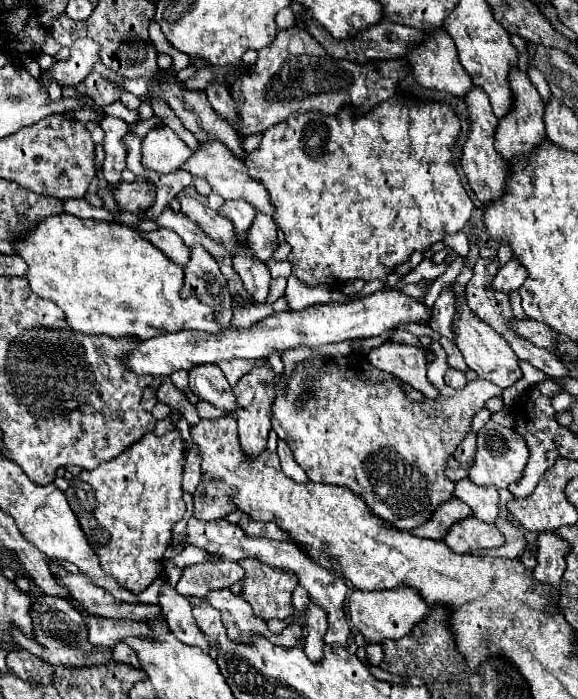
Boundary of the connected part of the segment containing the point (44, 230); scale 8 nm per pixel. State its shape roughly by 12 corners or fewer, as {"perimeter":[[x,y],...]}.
{"perimeter":[[63,212],[11,244],[77,332],[221,332],[183,268]]}

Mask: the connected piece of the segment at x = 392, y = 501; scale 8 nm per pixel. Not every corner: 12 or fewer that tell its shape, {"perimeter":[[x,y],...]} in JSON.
{"perimeter":[[435,340],[411,400],[363,354],[275,376],[273,430],[309,480],[411,530],[499,386]]}

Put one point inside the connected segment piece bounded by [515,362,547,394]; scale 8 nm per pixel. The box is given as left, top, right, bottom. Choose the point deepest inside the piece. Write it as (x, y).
(531, 376)

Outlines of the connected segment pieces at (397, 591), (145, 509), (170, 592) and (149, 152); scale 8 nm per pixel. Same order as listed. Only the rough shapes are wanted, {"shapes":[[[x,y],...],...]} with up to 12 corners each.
{"shapes":[[[415,588],[355,590],[347,610],[367,642],[403,638],[431,606]],[[179,430],[77,474],[67,502],[103,572],[143,592],[181,498]],[[165,576],[159,592],[173,634],[209,652],[191,614],[191,604]],[[149,130],[143,166],[179,172],[193,150],[171,130]]]}

